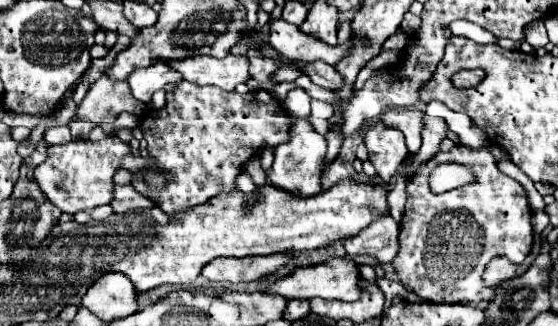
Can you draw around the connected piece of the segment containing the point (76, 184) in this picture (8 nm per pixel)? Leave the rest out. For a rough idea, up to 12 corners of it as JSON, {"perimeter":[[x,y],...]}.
{"perimeter":[[118,136],[48,146],[34,178],[74,214],[110,204],[132,148]]}

